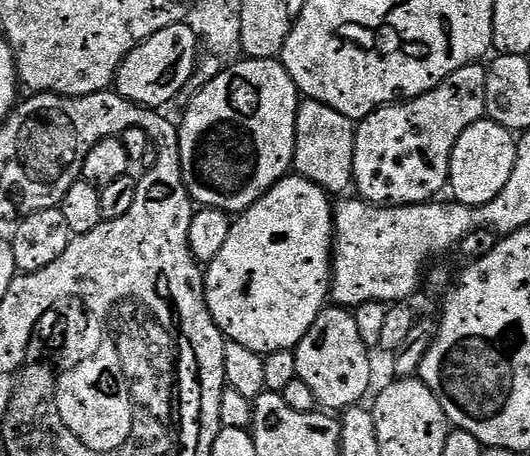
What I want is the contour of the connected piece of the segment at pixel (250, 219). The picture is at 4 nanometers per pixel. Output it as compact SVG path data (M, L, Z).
M287 174L256 205L241 212L231 222L224 249L205 268L206 304L227 340L267 356L277 351L293 351L312 329L316 317L332 295L332 248L334 246L334 212L331 196L303 175Z

